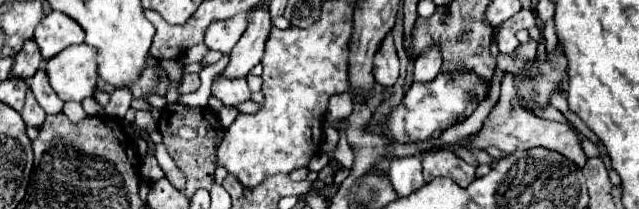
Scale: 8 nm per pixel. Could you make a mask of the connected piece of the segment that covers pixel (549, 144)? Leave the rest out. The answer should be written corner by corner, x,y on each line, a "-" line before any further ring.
505,74
503,84
501,84
501,98
499,98
497,106
495,106
495,108
491,110
491,114
487,116
485,126
483,126
475,136
469,138
469,142
473,142
473,146
477,146
477,148
495,146
495,148
499,148
499,150
505,152
505,154
511,154
511,152
515,152
515,150
529,150
529,148
535,148
535,146
543,146
543,148
549,148
549,150
557,150
557,152
563,154
565,158
573,160
579,168
585,166
587,156
585,156
585,152
583,152
581,138
577,136
577,140
575,140
575,128
573,128
571,124
559,124
559,122
543,120
543,118
531,114
529,110
519,108
517,104
513,106
513,100
515,100
513,74

